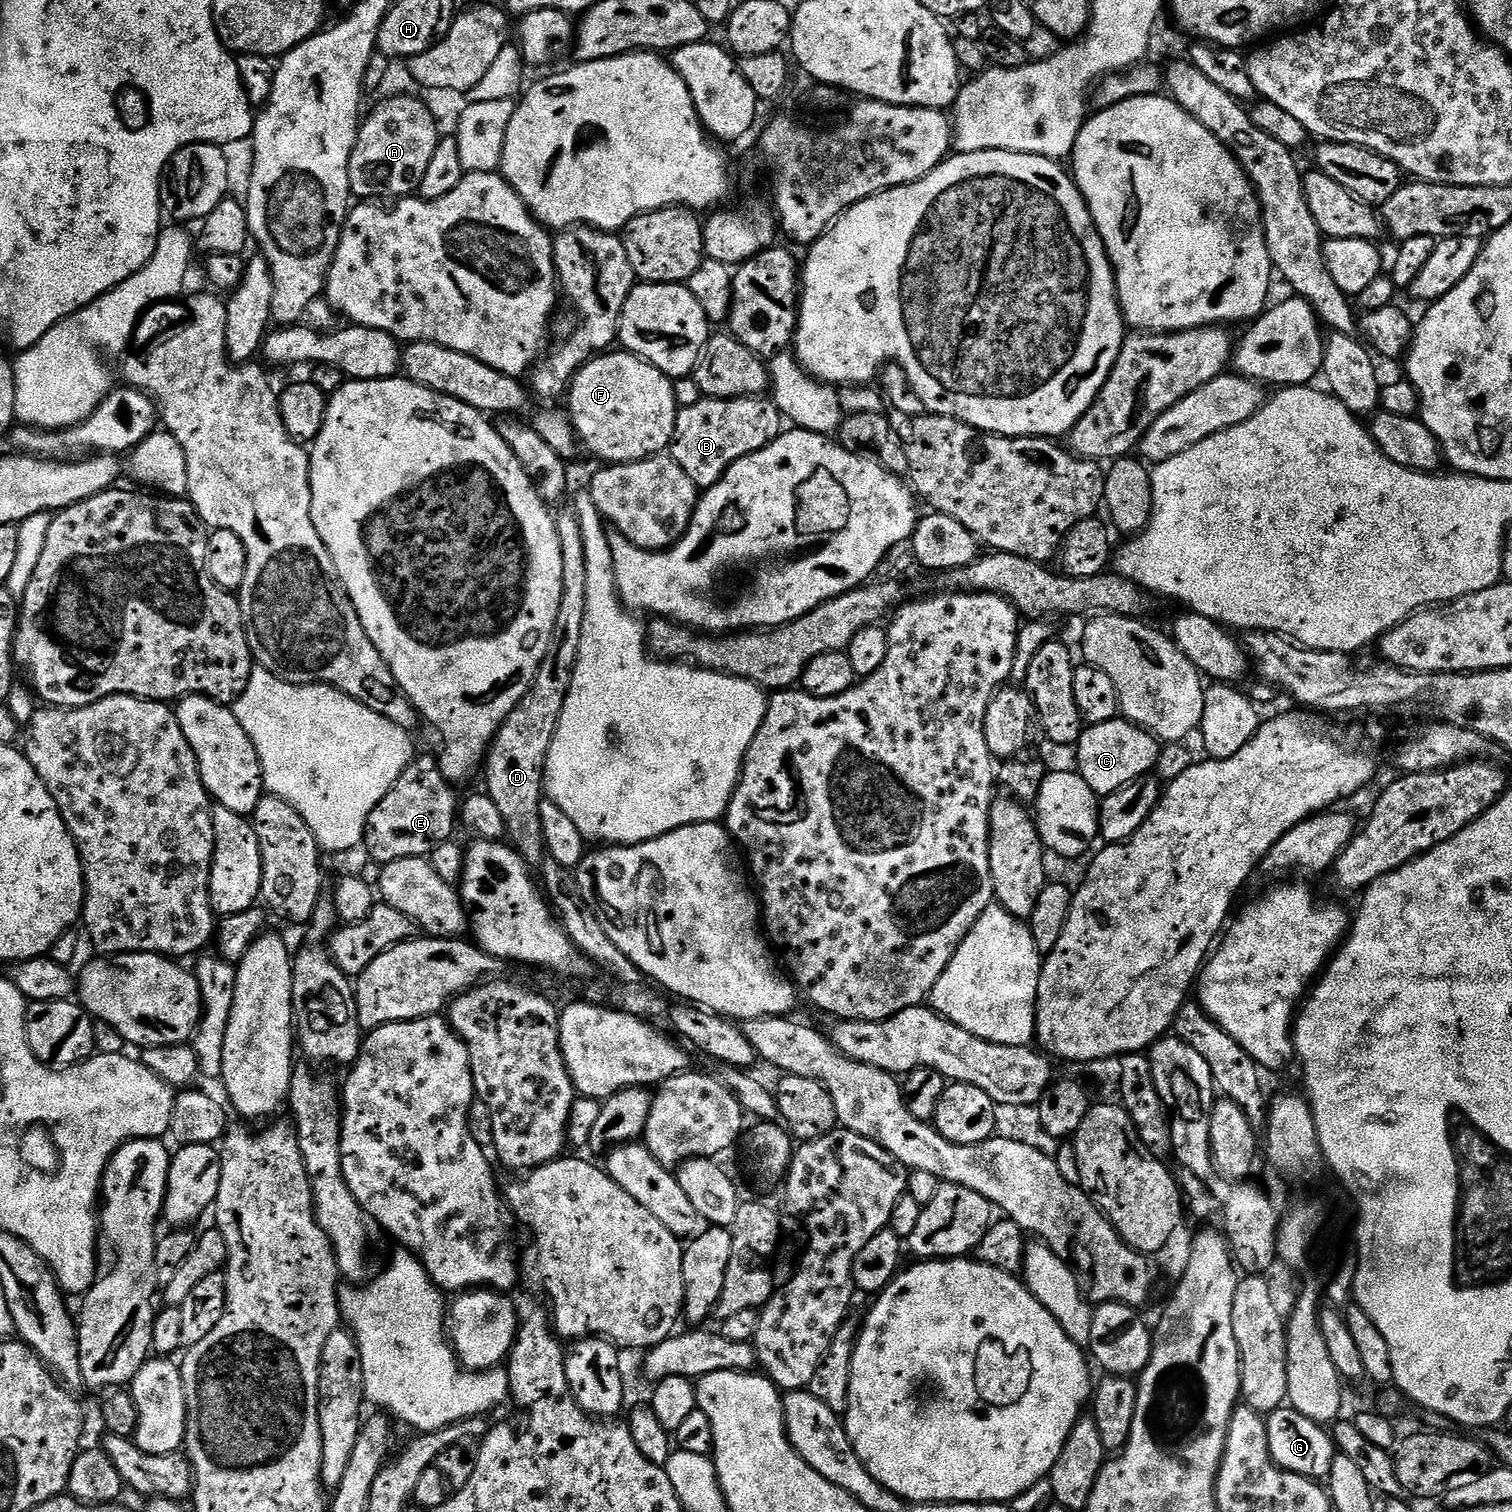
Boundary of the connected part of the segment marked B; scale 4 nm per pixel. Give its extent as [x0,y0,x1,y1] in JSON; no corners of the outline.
[670,396,782,490]

